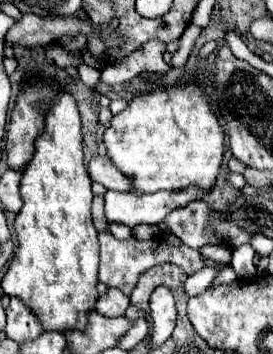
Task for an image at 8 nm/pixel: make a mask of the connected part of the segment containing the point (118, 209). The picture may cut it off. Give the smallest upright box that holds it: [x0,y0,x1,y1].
[104,190,202,228]

